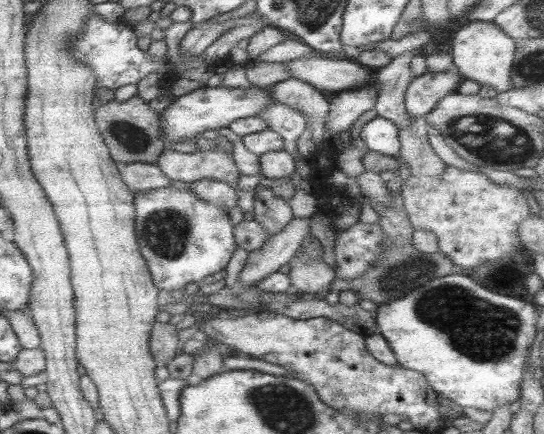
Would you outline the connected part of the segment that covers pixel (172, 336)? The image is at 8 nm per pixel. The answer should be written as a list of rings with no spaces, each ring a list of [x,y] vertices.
[[[155,321],[151,329],[150,351],[155,361],[162,366],[166,366],[176,355],[176,345],[178,345],[178,329],[169,322],[162,323]]]

